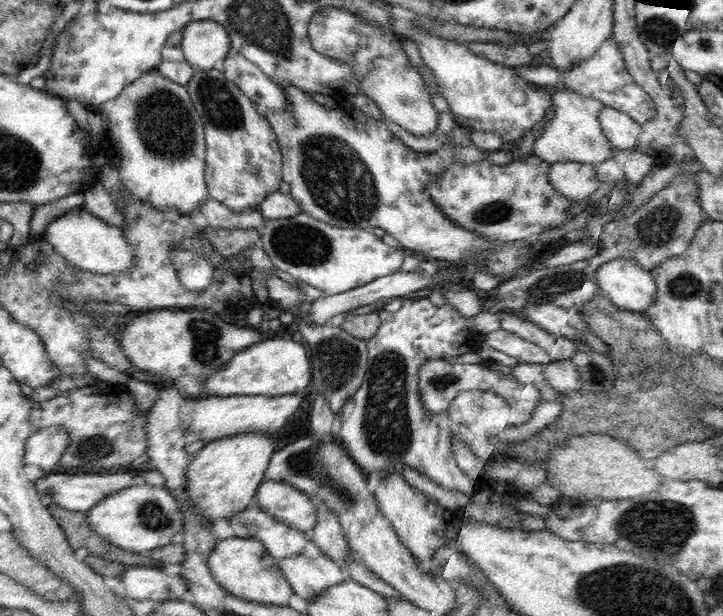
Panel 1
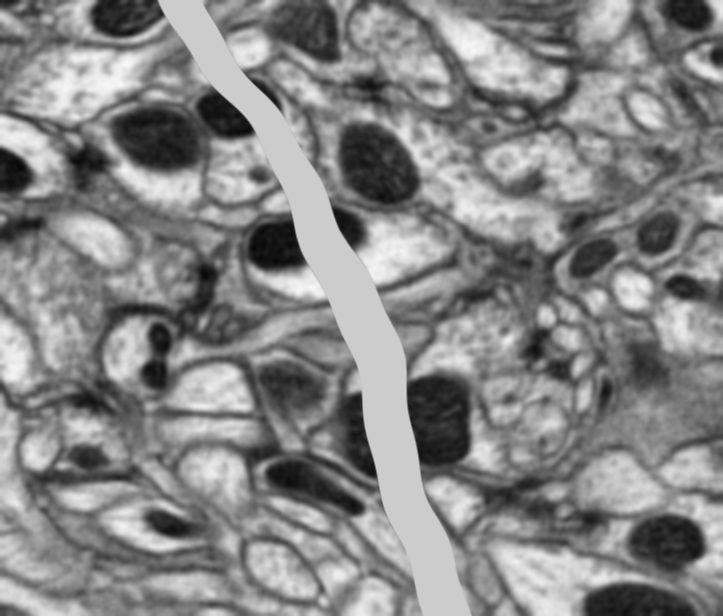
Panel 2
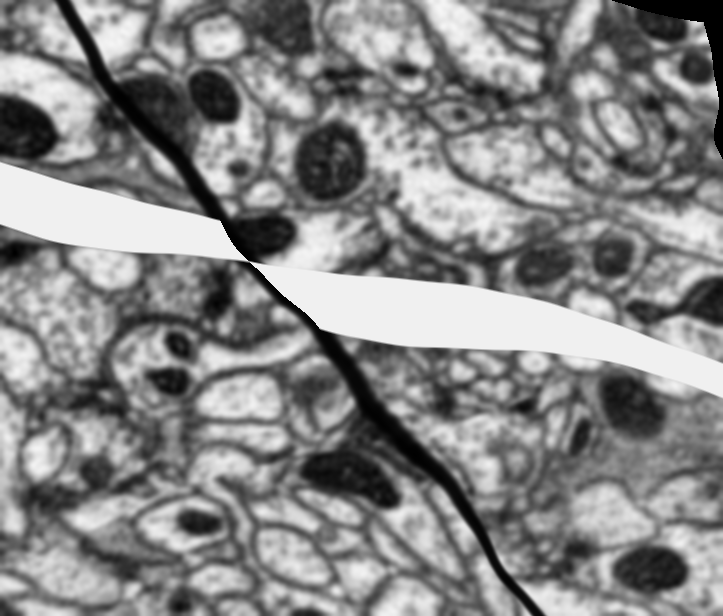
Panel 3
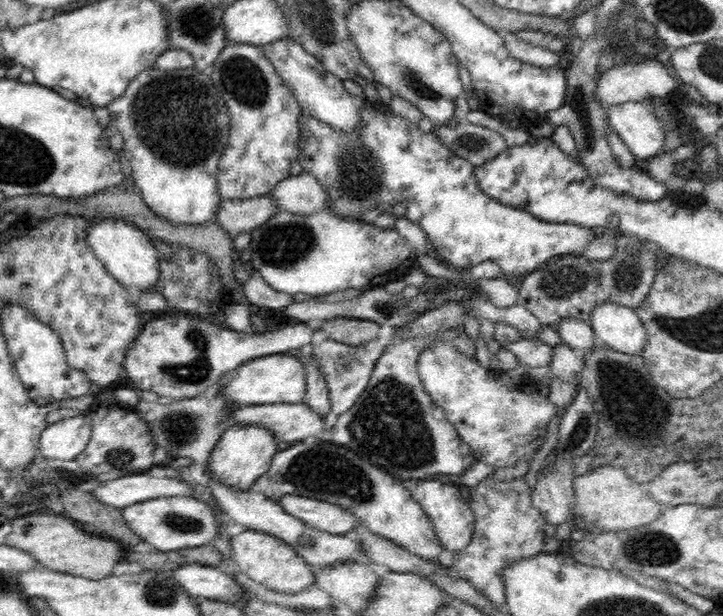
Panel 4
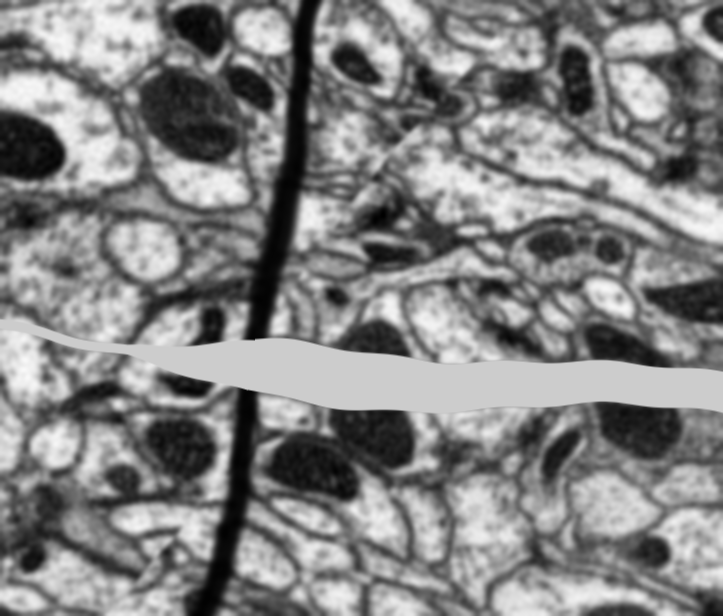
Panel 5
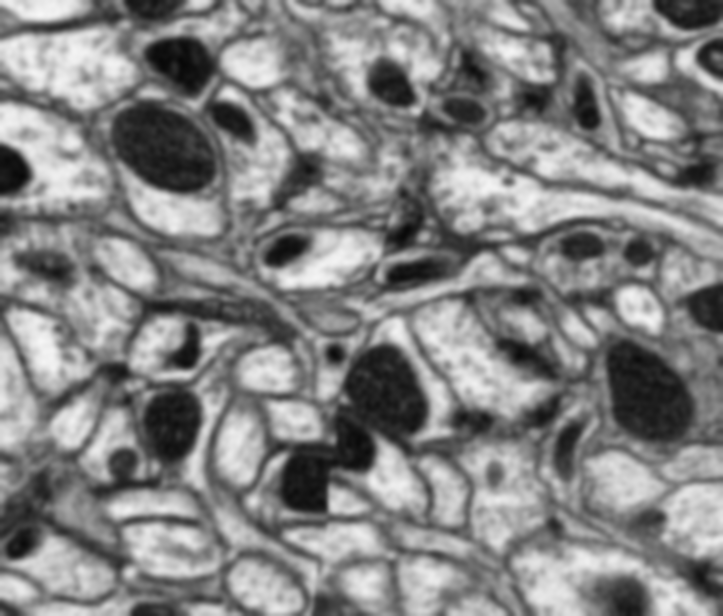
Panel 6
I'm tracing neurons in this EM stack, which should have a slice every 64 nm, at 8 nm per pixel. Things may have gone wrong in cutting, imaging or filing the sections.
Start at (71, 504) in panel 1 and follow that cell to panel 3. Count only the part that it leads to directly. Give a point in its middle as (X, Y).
(93, 519)

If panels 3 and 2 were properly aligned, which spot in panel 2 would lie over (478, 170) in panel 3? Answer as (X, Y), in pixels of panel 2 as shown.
(521, 179)

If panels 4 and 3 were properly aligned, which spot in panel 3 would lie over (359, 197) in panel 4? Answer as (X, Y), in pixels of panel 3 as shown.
(329, 187)

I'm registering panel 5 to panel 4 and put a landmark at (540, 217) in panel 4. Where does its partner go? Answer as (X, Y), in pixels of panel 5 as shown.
(524, 180)

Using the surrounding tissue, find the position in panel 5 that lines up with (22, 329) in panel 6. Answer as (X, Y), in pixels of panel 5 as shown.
(7, 347)

